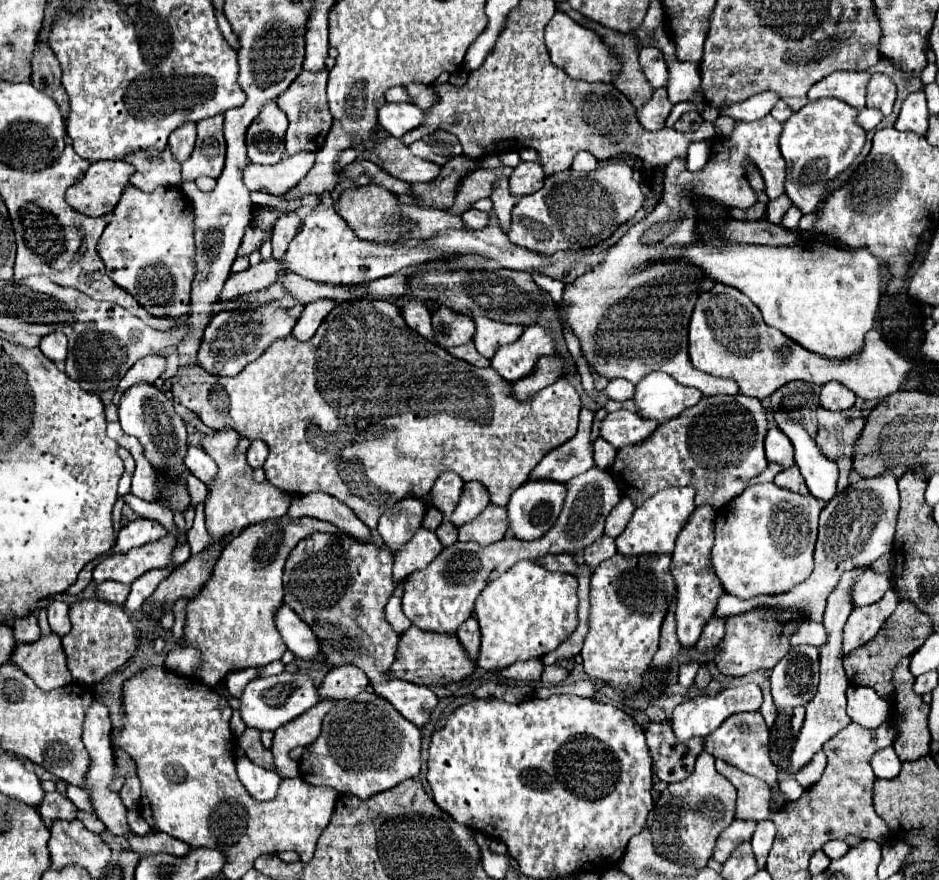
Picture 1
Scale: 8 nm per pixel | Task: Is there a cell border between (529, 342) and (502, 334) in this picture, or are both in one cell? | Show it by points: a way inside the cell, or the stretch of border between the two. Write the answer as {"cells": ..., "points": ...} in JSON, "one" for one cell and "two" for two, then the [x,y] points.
{"cells":"two","points":[[490,360],[492,360],[492,357],[494,357],[499,348],[517,341],[518,337],[522,336],[524,328]]}

